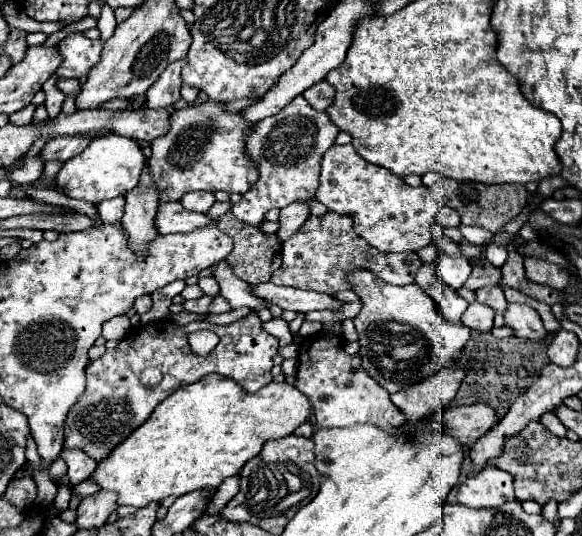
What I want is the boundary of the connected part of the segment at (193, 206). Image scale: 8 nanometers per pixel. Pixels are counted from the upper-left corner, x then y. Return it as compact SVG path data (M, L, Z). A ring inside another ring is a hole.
M187 192L181 204L191 212L207 212L215 204L215 196L211 192Z

